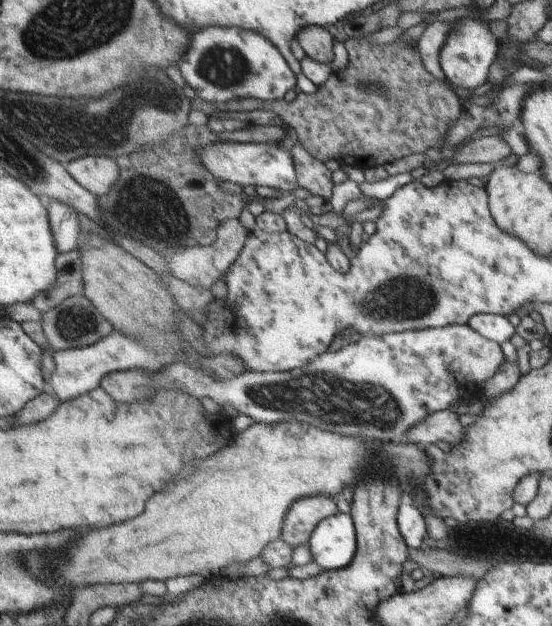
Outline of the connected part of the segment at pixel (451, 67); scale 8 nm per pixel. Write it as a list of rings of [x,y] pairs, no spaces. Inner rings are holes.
[[[460,18],[456,23],[445,40],[444,47],[441,48],[440,66],[449,84],[461,89],[474,90],[487,81],[499,43],[489,28],[489,22],[481,18]]]

